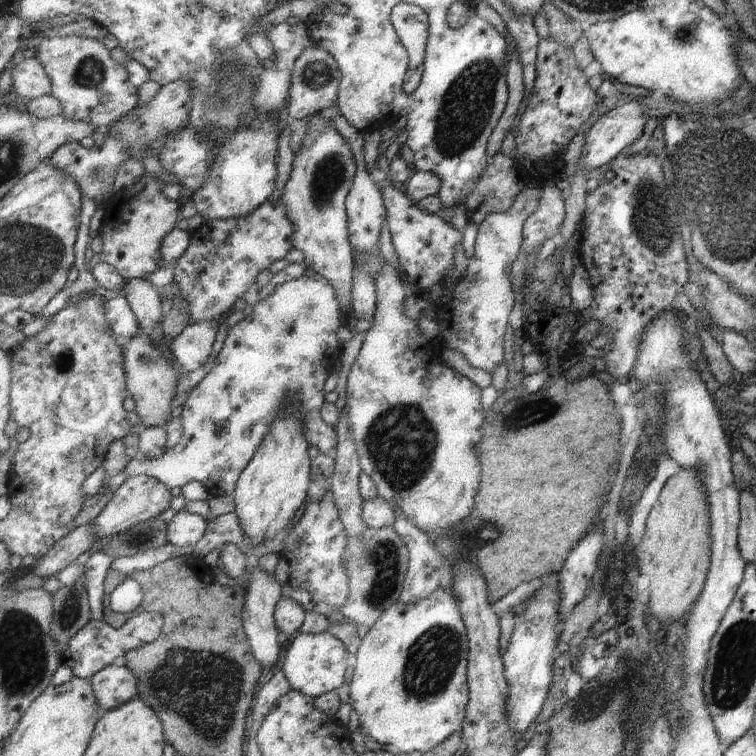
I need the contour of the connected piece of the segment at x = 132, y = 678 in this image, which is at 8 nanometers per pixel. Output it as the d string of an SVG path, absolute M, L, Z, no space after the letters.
M123 663L102 670L91 679L102 709L110 711L139 697L139 677Z

